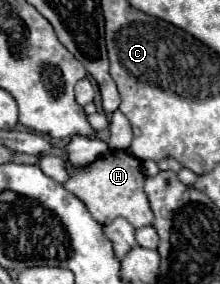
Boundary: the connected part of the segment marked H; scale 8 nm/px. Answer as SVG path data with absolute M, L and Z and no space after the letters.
M107 150L87 166L73 166L67 154L63 154L61 158L69 172L69 178L63 186L87 206L93 220L97 220L101 226L113 222L117 216L125 218L133 228L143 228L153 224L153 212L143 192L145 174L143 174L143 162L139 158L131 156L125 150Z

